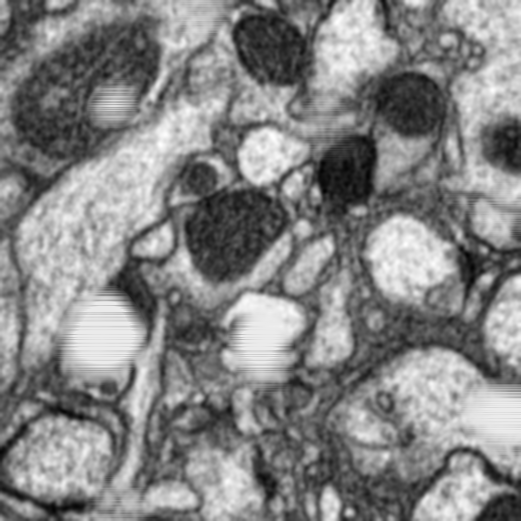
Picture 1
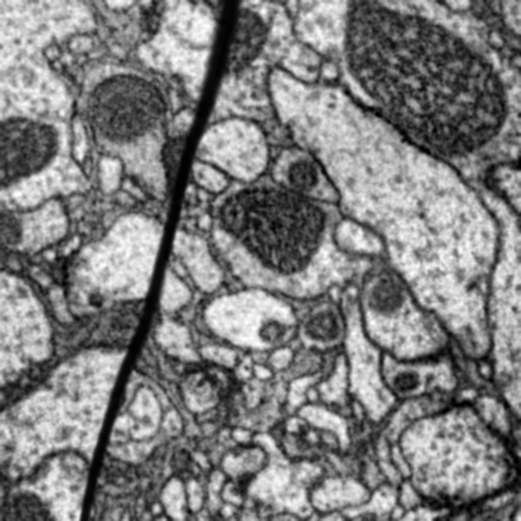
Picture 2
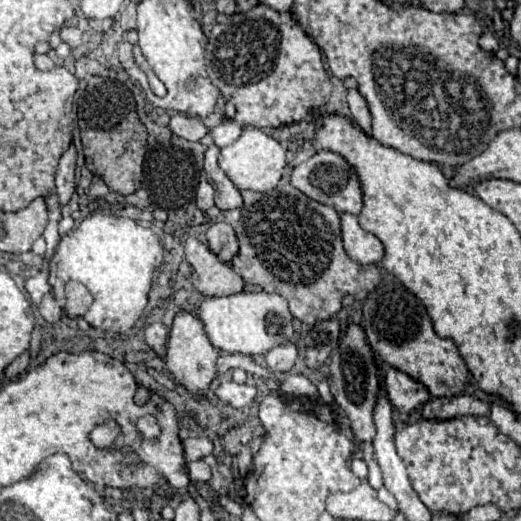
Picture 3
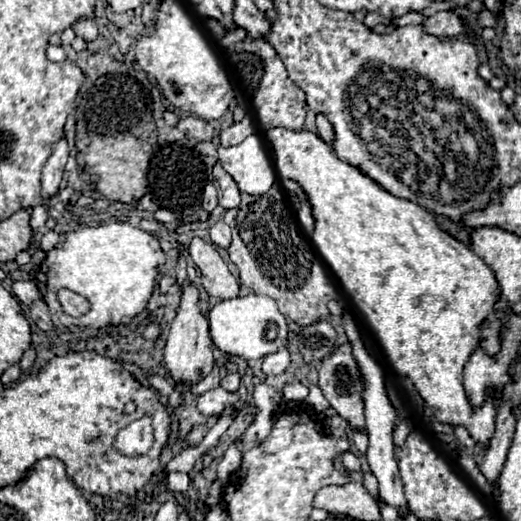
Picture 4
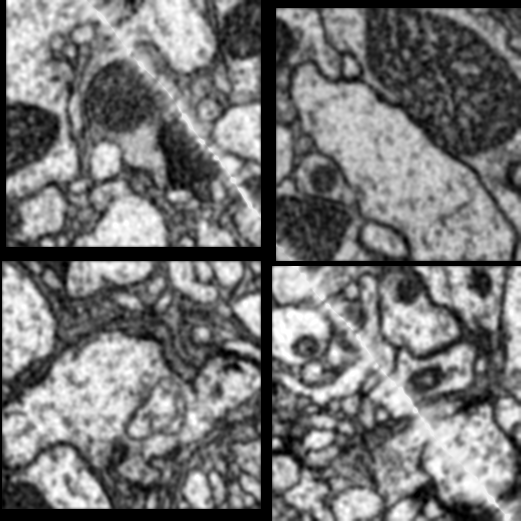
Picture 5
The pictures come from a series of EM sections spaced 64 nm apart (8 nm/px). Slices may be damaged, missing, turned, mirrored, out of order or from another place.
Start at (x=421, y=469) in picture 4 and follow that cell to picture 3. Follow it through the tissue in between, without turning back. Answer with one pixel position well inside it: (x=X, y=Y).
(x=457, y=464)

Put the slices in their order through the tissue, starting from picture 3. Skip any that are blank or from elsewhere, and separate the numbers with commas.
3, 4, 1, 2, 5

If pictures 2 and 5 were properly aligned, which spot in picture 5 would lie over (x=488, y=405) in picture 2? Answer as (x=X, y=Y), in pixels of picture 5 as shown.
(x=502, y=406)

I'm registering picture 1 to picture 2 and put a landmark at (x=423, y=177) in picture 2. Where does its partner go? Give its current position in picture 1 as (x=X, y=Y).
(x=89, y=179)

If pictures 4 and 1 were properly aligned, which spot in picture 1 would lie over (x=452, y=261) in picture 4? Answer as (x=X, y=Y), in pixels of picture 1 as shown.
(x=48, y=213)

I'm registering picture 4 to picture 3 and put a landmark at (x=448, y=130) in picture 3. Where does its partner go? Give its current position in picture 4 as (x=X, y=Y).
(x=436, y=173)

